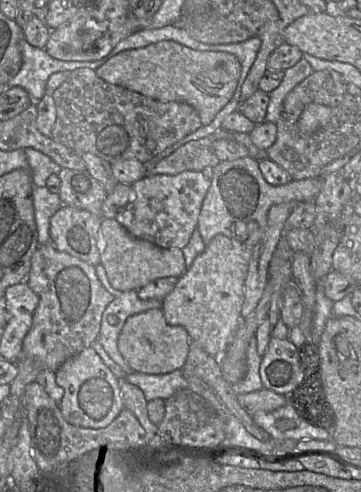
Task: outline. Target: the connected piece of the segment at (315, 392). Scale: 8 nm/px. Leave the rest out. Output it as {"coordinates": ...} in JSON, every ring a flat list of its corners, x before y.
{"coordinates":[[305,342,299,348,299,357,304,379,288,396,289,401,308,422,331,431,335,414,322,386,318,342]]}

